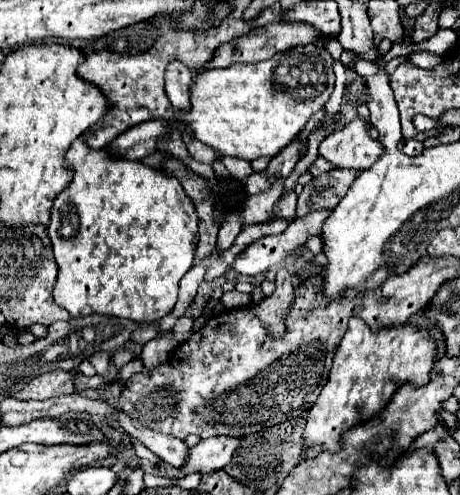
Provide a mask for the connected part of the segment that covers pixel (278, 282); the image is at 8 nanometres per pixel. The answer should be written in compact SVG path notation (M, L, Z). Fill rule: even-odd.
M279 269L275 277L275 291L269 297L263 297L259 303L255 303L251 309L261 319L261 323L267 327L267 333L273 339L283 339L287 327L287 315L291 311L291 305L295 301L295 289L293 289L293 275L287 269Z

